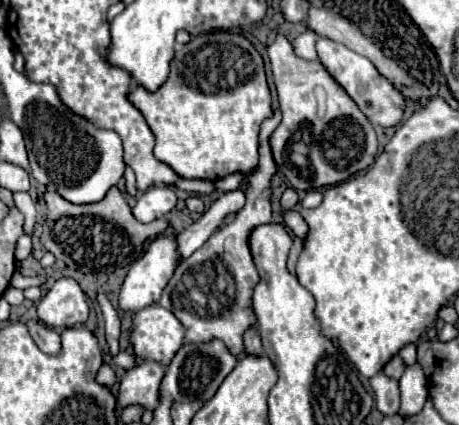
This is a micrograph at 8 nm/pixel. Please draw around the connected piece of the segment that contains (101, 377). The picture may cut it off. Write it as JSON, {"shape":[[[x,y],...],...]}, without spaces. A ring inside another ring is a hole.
{"shape":[[[102,364],[100,370],[98,370],[98,374],[96,374],[96,382],[98,382],[98,384],[104,384],[104,386],[112,386],[112,384],[116,382],[114,370],[112,370],[108,364]]]}

